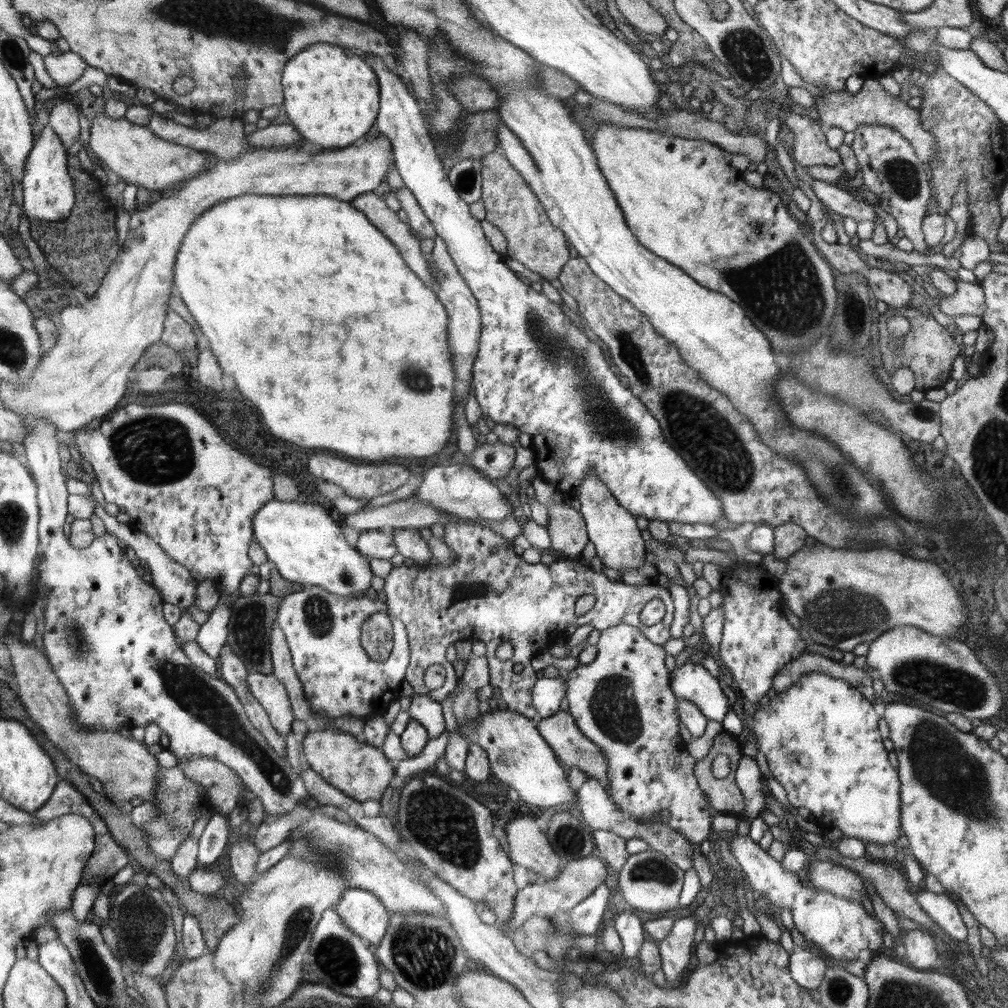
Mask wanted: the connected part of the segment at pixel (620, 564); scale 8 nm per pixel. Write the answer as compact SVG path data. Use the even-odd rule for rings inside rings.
M591 470L584 475L584 481L582 481L577 495L589 540L596 547L596 556L600 558L604 566L614 568L614 570L642 567L648 553L644 546L646 537L638 529L636 517L622 508L621 504L618 504L608 487Z

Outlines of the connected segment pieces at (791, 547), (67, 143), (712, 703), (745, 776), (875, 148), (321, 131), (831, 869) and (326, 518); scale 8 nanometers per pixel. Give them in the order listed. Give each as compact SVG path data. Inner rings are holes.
M784 523L773 527L775 536L772 554L778 563L785 563L806 546L806 531L796 523Z
M76 101L56 103L50 113L48 124L60 137L62 146L69 149L80 136L80 123L83 121L78 114Z
M698 659L676 666L670 673L670 688L676 698L694 703L709 720L722 723L728 714L728 698L719 680Z
M744 754L740 757L735 770L735 783L743 794L745 811L742 816L738 816L738 828L731 835L746 836L750 822L768 806L765 804L765 798L769 794L768 787L754 757Z
M876 124L860 125L854 134L851 148L866 188L878 196L878 206L896 219L914 250L928 254L930 246L926 244L921 226L932 196L930 166L916 156L913 146L896 129Z
M314 43L291 58L282 72L284 90L282 112L288 114L294 128L312 144L326 149L341 149L363 140L376 120L379 106L379 83L376 74L361 56L354 56L338 44Z
M812 862L808 867L808 878L812 886L832 892L834 896L846 897L846 900L854 900L861 905L864 897L868 897L862 876L833 862Z
M272 500L262 505L253 516L253 538L266 553L266 557L274 563L282 578L303 586L308 584L322 587L338 596L365 595L371 587L370 581L374 579L370 569L370 559L362 557L356 547L346 542L340 528L326 509L312 502L297 504L295 501Z

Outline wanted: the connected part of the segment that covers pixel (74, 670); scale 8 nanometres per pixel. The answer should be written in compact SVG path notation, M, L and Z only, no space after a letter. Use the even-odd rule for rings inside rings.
M24 417L23 424L28 427L28 435L24 440L23 446L25 447L25 456L28 460L27 469L31 472L31 476L36 484L37 502L39 506L39 544L41 546L40 552L42 558L37 568L37 582L41 589L41 596L45 599L44 616L46 621L45 633L42 635L44 642L45 655L48 662L51 664L54 674L59 678L60 684L66 689L68 696L70 697L70 704L72 705L72 712L74 712L74 720L78 724L83 726L83 729L87 731L106 731L120 734L120 729L124 726L134 727L139 726L145 728L148 723L156 723L166 734L168 734L170 747L168 750L174 755L185 759L191 756L207 756L218 760L227 767L230 767L238 777L242 780L243 784L252 791L260 800L262 800L262 806L264 807L266 817L274 816L275 814L286 814L296 808L297 805L305 804L308 799L307 790L304 781L301 776L298 775L292 766L282 756L278 756L276 751L268 744L268 741L254 728L254 725L247 718L246 712L242 706L241 700L238 698L237 692L227 683L224 682L219 676L213 677L206 674L203 670L196 668L186 653L182 650L180 641L174 634L173 627L166 622L163 617L163 603L173 604L178 606L183 611L187 610L189 606L195 604L195 594L197 591L198 581L192 578L192 574L182 567L182 564L170 560L170 556L160 548L159 544L156 544L147 534L136 532L132 530L132 527L126 523L120 523L116 517L110 516L104 506L97 504L95 506L95 515L102 519L105 524L105 533L100 538L95 538L93 543L85 549L74 548L68 538L63 533L63 526L66 524L66 516L69 514L67 510L67 499L69 492L66 487L66 480L68 476L65 474L63 467L61 467L61 461L59 456L59 446L56 442L56 428L54 424L50 424L46 418L36 417ZM136 562L142 563L147 569L147 577L140 577L136 572Z

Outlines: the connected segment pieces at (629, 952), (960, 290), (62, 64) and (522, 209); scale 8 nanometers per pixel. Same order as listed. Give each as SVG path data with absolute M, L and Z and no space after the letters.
M631 911L620 912L613 928L618 932L623 945L620 960L636 958L640 947L646 942L642 920Z
M957 282L956 292L937 301L940 308L936 312L956 318L961 314L972 314L983 317L986 310L984 289L978 282Z
M53 52L43 56L46 71L57 87L67 87L83 76L89 64L75 52Z
M500 150L489 152L481 159L481 198L486 210L485 220L497 226L506 237L506 257L518 260L547 281L559 278L562 267L569 259L566 235L549 222L542 203L528 182L518 174Z

